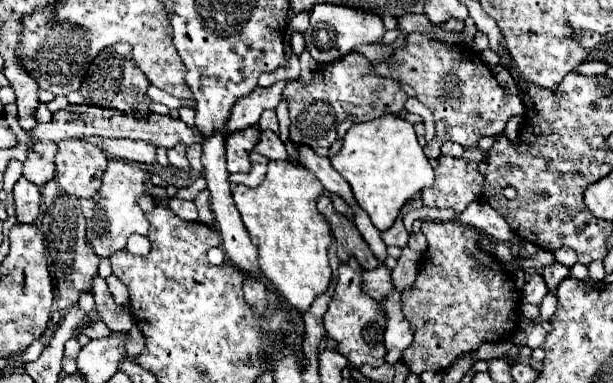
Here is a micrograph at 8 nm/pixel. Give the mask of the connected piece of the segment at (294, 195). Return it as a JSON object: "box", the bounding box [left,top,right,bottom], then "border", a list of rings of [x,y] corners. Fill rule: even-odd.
{"box":[232,162,334,316],"border":[[[268,162],[268,172],[258,188],[238,184],[232,192],[242,222],[260,250],[260,270],[272,282],[280,298],[304,316],[310,304],[328,290],[332,268],[328,248],[334,242],[332,228],[316,208],[316,198],[324,192],[306,168],[294,162]]]}

